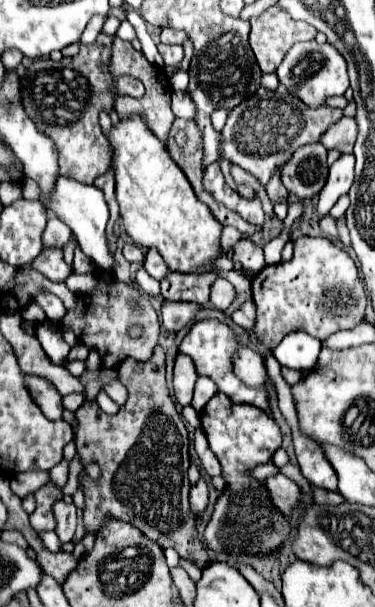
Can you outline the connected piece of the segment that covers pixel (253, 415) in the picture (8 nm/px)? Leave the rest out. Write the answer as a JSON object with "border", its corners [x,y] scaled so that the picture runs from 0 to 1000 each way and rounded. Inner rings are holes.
{"border":[[[589,646],[552,662],[531,685],[557,738],[589,761],[589,784],[605,791],[605,801],[579,820],[568,847],[547,867],[547,900],[568,909],[605,909],[627,916],[712,916],[744,906],[776,880],[776,863],[723,827],[723,817],[712,814],[701,794],[675,794],[669,787],[669,774],[691,764],[712,764],[755,728],[739,695],[685,669],[621,666]]]}

